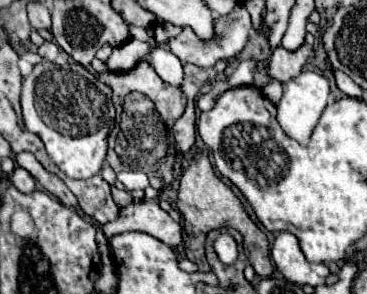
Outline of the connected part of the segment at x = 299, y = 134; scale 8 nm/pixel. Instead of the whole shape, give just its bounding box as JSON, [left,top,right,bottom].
[277,71,331,145]

